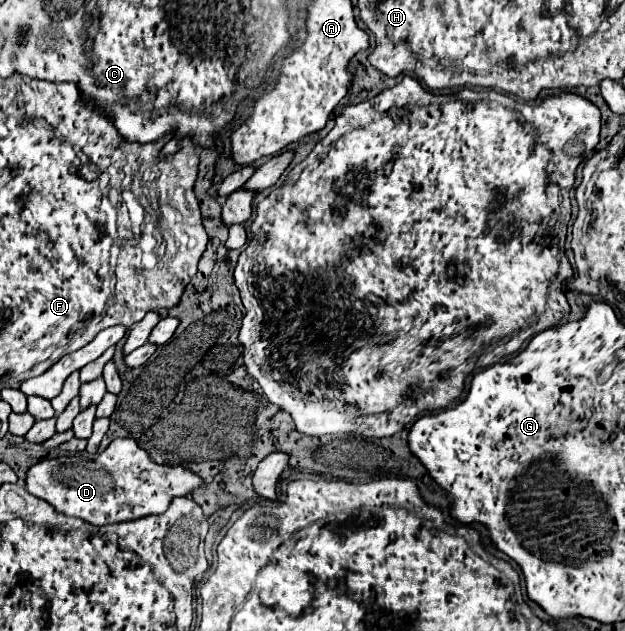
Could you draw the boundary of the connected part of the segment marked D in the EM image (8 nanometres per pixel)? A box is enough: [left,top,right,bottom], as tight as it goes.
[25,438,205,526]

